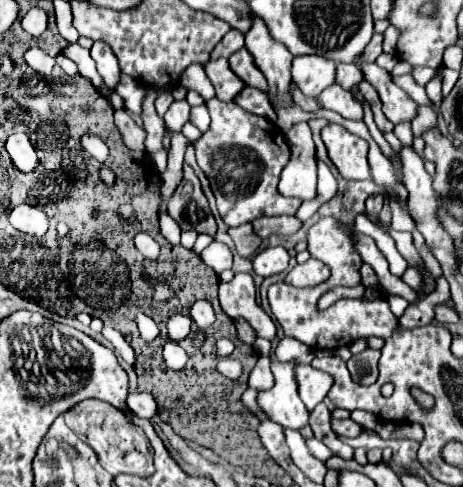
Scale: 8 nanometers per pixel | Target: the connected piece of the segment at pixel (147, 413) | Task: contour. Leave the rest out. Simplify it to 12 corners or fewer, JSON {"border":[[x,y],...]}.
{"border":[[131,393],[127,407],[133,415],[151,419],[157,403],[151,393]]}

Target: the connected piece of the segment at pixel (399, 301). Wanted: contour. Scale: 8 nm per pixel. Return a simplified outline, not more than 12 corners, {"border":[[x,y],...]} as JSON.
{"border":[[397,295],[388,297],[394,315],[403,315],[409,302]]}

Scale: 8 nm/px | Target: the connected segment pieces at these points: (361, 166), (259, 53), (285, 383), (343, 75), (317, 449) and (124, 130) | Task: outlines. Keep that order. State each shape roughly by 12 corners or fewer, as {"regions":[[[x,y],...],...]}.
{"regions":[[[337,123],[321,129],[343,179],[369,179],[367,141]],[[253,15],[245,47],[269,83],[277,109],[291,97],[293,55]],[[295,361],[273,363],[275,385],[257,397],[271,421],[301,429],[309,411]],[[337,65],[337,83],[351,89],[363,81],[355,65]],[[315,437],[305,439],[311,455],[326,462],[334,454]],[[115,111],[115,127],[131,151],[145,151],[145,131],[127,111]]]}

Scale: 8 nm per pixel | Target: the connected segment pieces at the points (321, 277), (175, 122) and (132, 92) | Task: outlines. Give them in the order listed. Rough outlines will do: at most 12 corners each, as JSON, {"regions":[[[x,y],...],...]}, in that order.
{"regions":[[[317,259],[295,265],[285,283],[295,287],[319,285],[329,267]],[[187,99],[173,101],[165,123],[171,133],[189,121]],[[121,75],[117,93],[125,109],[141,117],[147,87]]]}

